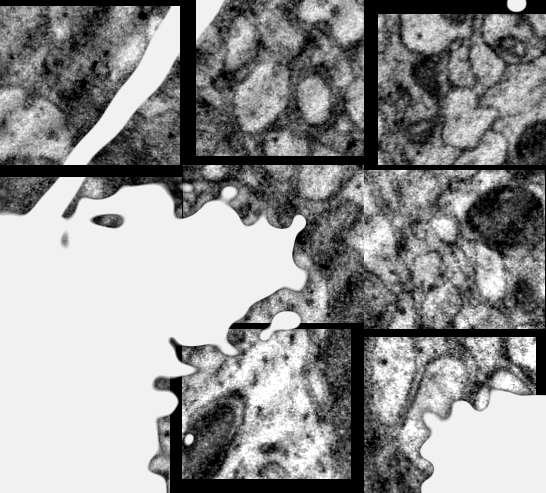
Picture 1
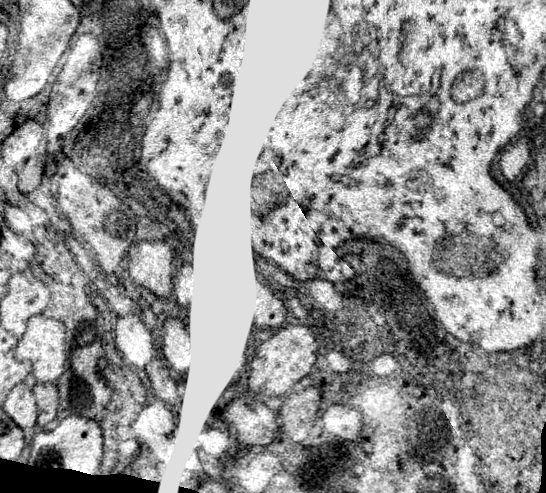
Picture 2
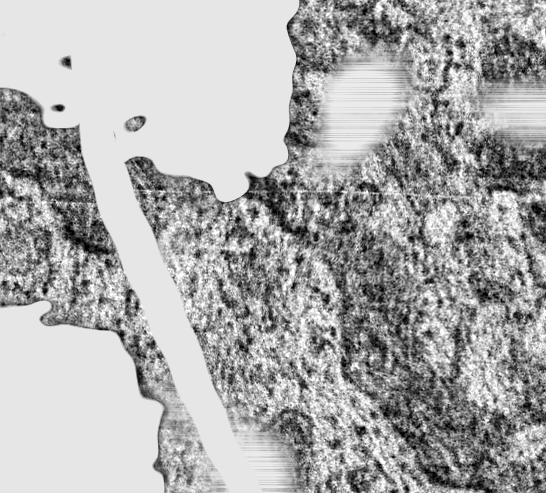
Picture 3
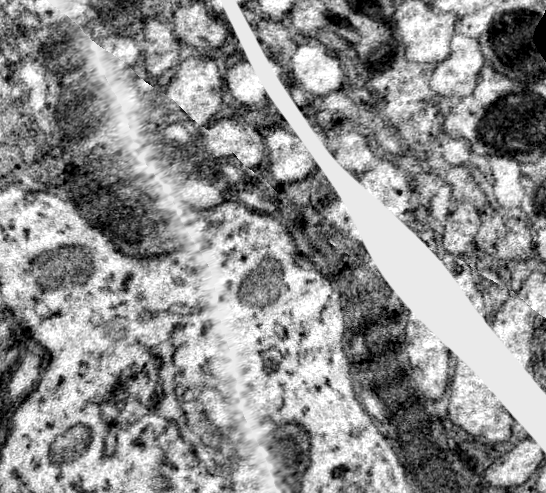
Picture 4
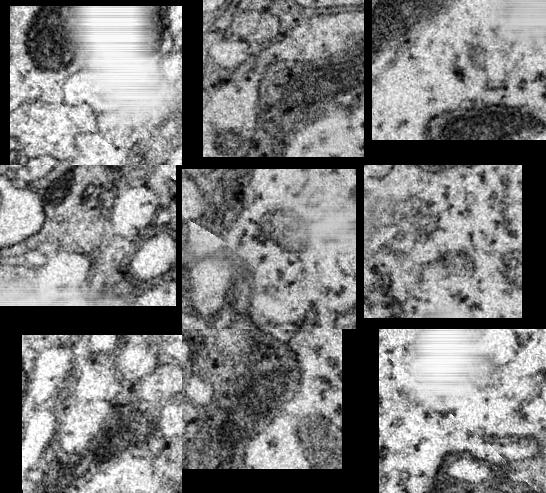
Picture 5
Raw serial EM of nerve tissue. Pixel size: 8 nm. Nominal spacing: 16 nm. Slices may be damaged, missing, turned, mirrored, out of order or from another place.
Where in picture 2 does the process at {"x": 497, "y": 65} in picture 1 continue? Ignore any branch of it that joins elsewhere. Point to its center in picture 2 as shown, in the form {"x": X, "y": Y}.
{"x": 19, "y": 401}

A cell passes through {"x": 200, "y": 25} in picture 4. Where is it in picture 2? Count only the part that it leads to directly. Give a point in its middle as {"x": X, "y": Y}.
{"x": 256, "y": 426}

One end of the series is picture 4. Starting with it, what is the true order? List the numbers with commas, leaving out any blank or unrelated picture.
4, 2, 1, 5, 3

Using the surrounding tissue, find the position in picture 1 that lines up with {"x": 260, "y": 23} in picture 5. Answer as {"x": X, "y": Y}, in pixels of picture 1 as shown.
{"x": 442, "y": 312}

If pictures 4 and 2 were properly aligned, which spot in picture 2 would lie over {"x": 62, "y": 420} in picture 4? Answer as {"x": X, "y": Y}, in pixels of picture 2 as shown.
{"x": 471, "y": 111}

